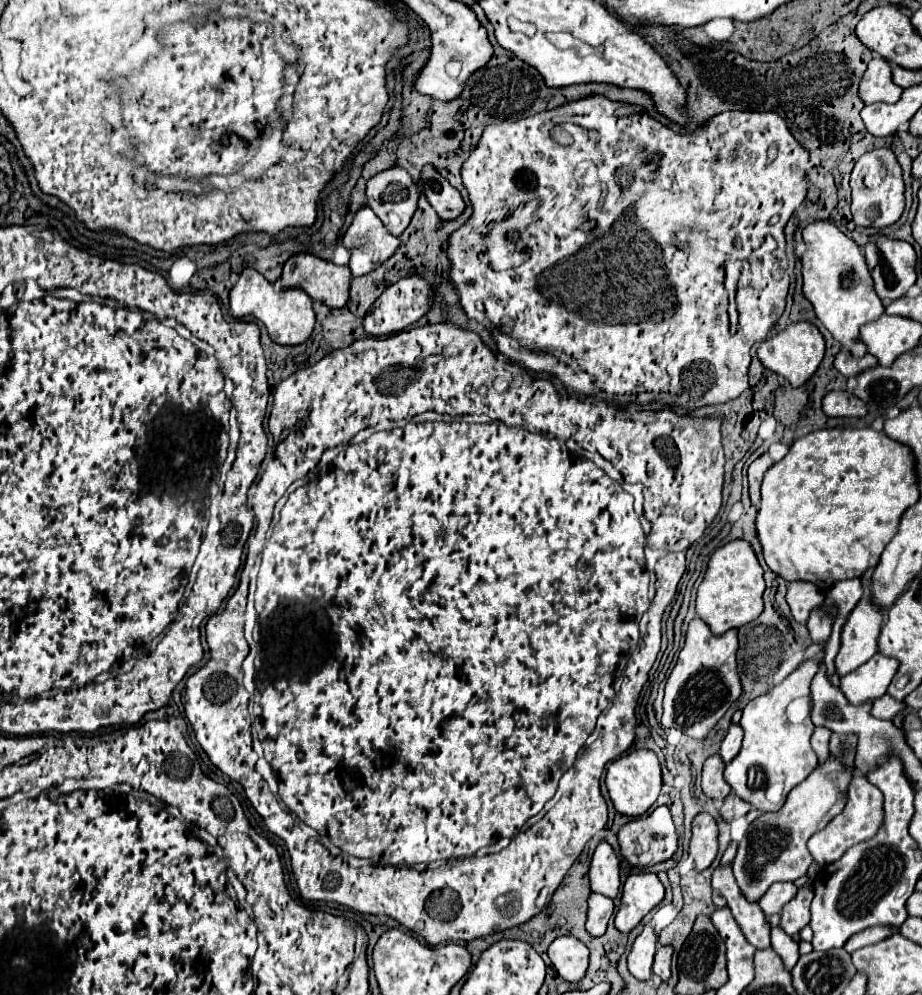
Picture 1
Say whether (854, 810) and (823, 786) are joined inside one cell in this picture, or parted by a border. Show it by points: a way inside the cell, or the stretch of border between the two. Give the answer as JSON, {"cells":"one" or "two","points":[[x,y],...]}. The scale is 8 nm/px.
{"cells":"two","points":[[814,862],[808,848],[809,839],[815,833],[824,829],[827,823],[845,808],[847,789],[855,773]]}

